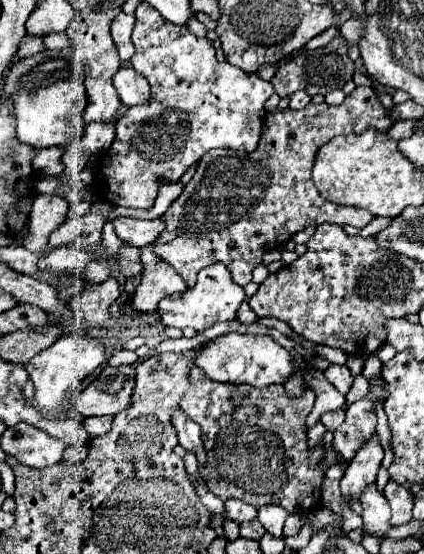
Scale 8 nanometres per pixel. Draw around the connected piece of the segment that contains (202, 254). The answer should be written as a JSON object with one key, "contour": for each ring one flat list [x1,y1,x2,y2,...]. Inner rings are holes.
{"contour":[[356,86,356,90,354,90,350,96,346,96,344,102,338,104,338,106,328,106,326,102,322,102,322,104,308,104,308,106,302,108,302,110,290,110,290,108,288,108,288,110,284,110,284,112,282,112,282,110,276,110,274,114,268,114,268,116,266,116,266,126,268,126,268,130,266,130,266,134,260,138,260,144,258,144,258,148,256,148,254,152,248,154,248,152,230,152,230,150,210,150,210,152,206,152,206,156,202,156,202,160,198,160,196,174,194,174,192,180,184,186,182,194,180,194,180,196,170,204,170,208,162,214,162,222,164,222,166,226,164,226,164,230,158,234,158,238,150,244,152,252,154,252,160,260,164,260,164,262,168,262,170,266,174,266,174,270,184,278,184,282,186,282,188,288,192,288,192,286,196,284,196,276,198,276,198,272,200,272,202,268,206,268,206,266,210,266,210,264,216,264,216,262,222,262,222,264,228,268,228,272,232,274,232,280,234,280,238,286,244,286,244,284,248,284,248,282,252,280,254,264,262,260,262,254,264,254,266,250,270,250,270,248,274,248,274,246,282,246,282,244,284,244,286,240,290,240,296,232,300,232,302,228,306,228,306,226,310,226,310,224,318,226,318,224,330,222,330,224,338,224,338,226,356,226,356,228,364,228,374,216,370,216,370,212,358,210,358,208,354,208,354,206,338,206,338,204,332,204,332,202,322,200,322,198,318,196,316,188,314,188,310,170,312,170,314,156,316,156,318,148,320,148,322,144,326,144,328,140,332,140,334,136,342,136,342,134,362,134,364,130,370,130,370,128,374,128,374,130,384,130,384,132,386,132,392,124,394,124,394,122,386,116,386,108,378,102,374,90,368,88,368,86]]}

